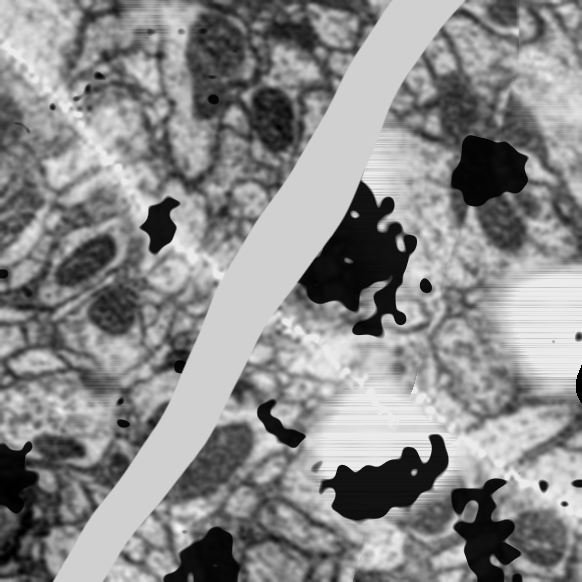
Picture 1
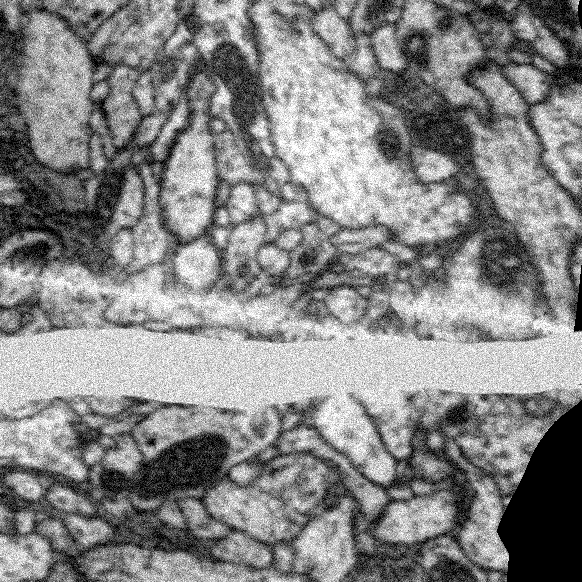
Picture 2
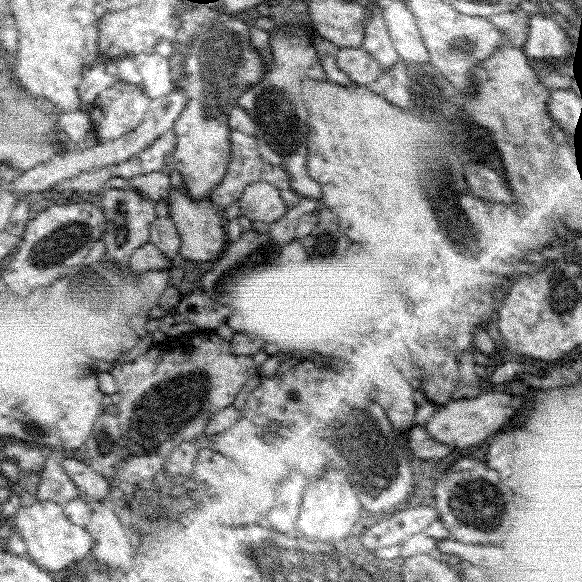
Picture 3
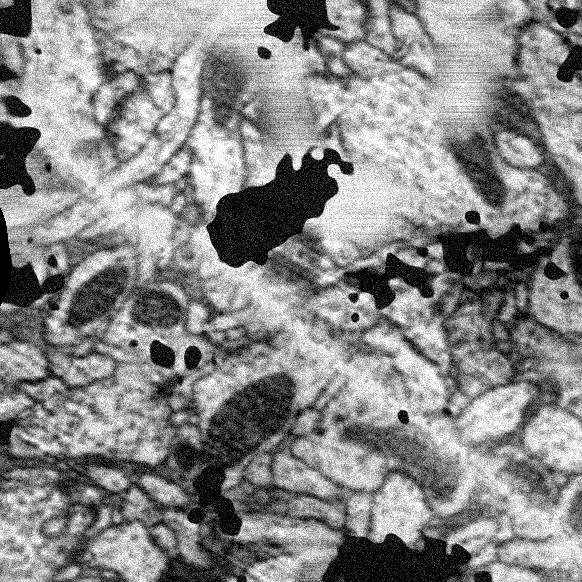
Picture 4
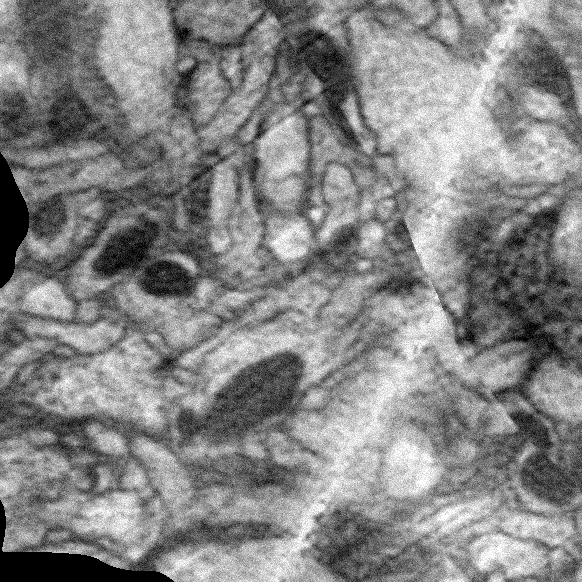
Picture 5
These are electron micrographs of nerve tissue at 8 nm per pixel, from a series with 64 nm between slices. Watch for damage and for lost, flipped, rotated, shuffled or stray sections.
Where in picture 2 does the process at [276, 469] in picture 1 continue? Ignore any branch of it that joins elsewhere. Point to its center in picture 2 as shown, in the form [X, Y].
[243, 474]

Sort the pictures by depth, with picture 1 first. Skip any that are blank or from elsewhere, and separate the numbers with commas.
1, 3, 4, 5, 2

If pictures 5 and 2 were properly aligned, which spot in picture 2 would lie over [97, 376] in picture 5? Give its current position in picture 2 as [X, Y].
[22, 436]

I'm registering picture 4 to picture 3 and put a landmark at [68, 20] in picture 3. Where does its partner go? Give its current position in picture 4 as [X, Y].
[71, 44]

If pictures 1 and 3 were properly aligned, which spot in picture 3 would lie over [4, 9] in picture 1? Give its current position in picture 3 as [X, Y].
[19, 11]

